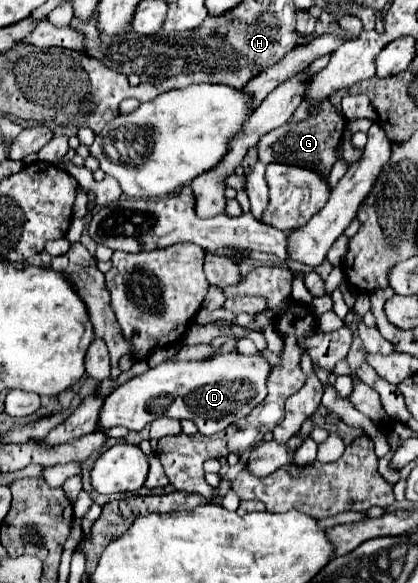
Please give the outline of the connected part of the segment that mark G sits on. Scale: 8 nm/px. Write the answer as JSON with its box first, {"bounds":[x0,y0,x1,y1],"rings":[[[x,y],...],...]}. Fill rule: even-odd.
{"bounds":[258,101,344,175],"rings":[[[330,101],[322,103],[318,115],[314,119],[308,119],[306,123],[294,123],[294,125],[282,125],[270,133],[266,133],[258,143],[258,159],[268,163],[286,163],[286,165],[300,165],[320,171],[322,175],[328,175],[332,165],[336,163],[334,149],[342,139],[344,131],[344,117],[340,117]]]}

